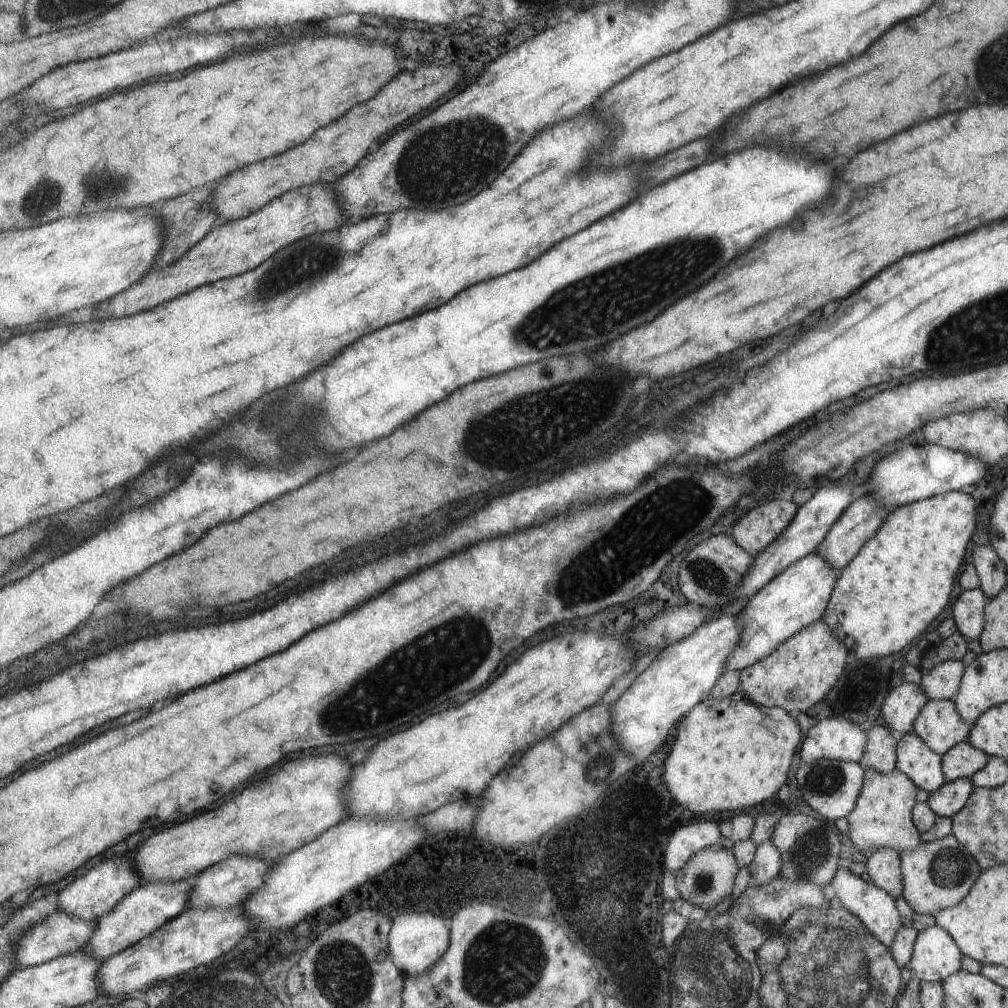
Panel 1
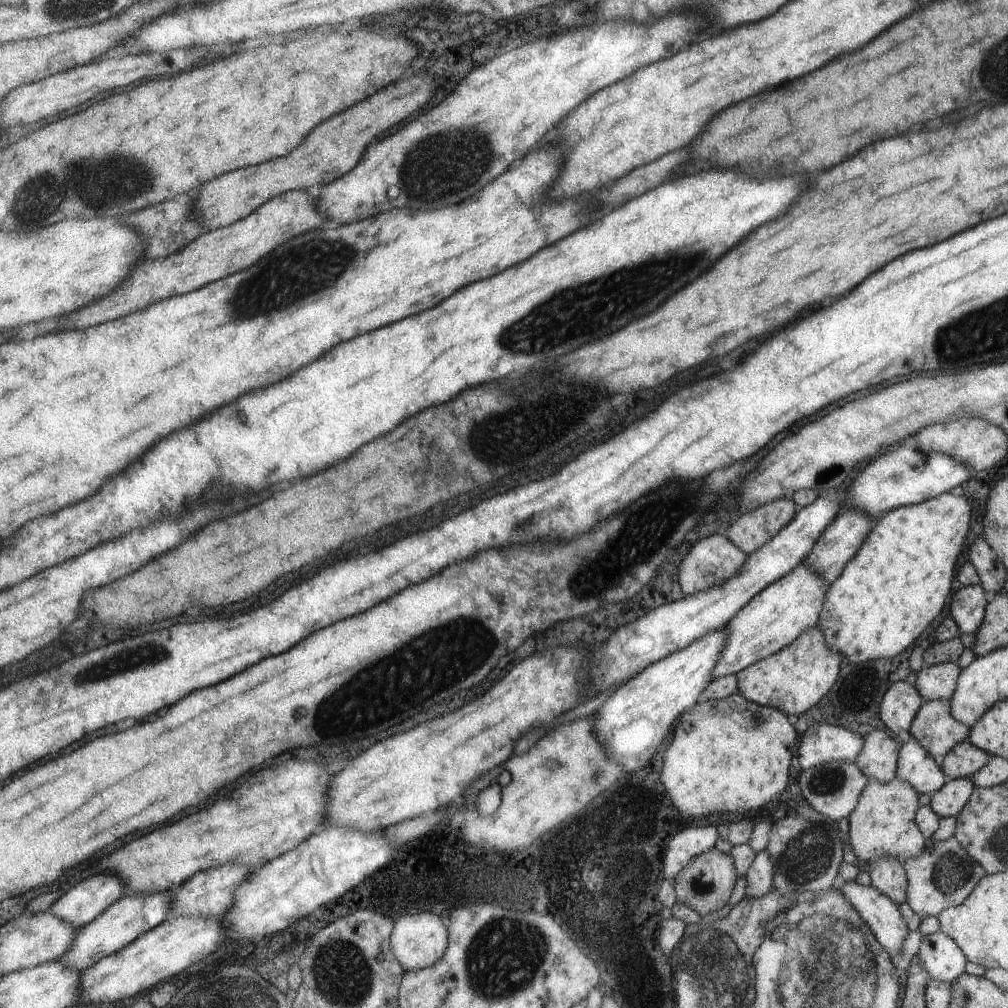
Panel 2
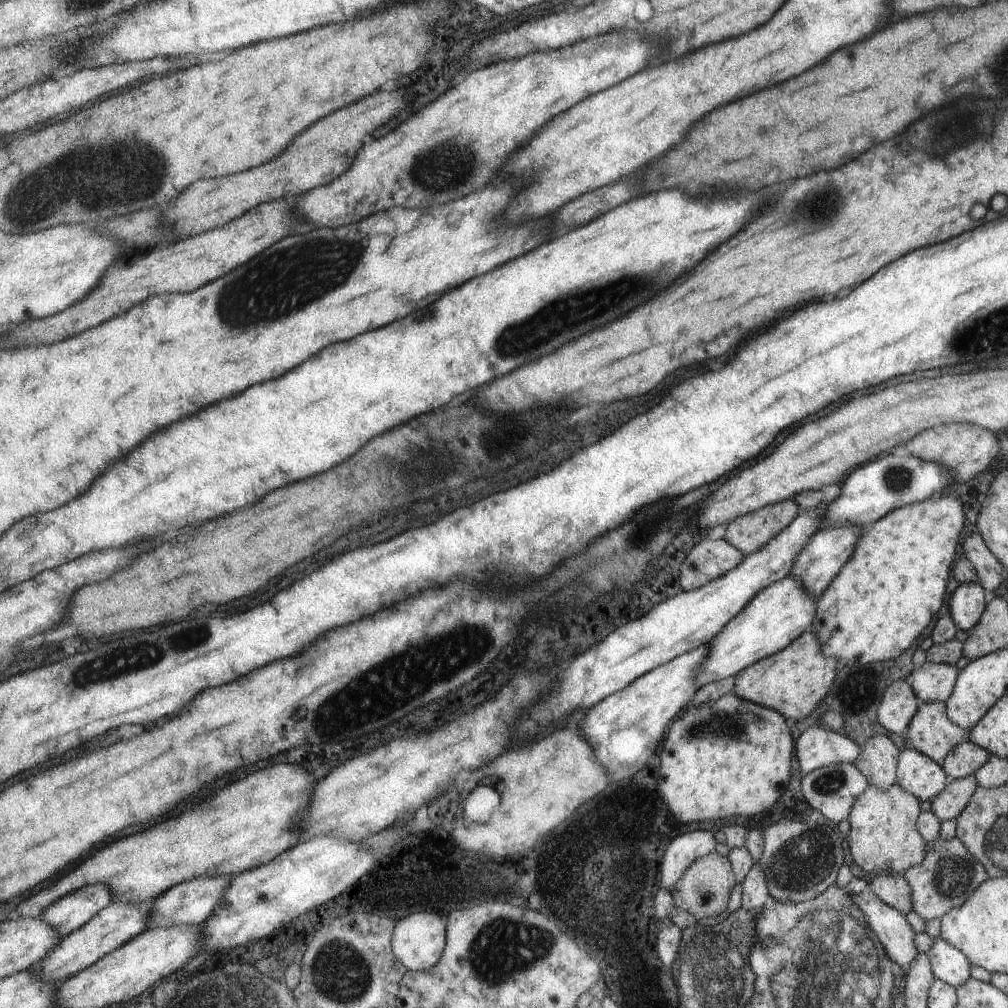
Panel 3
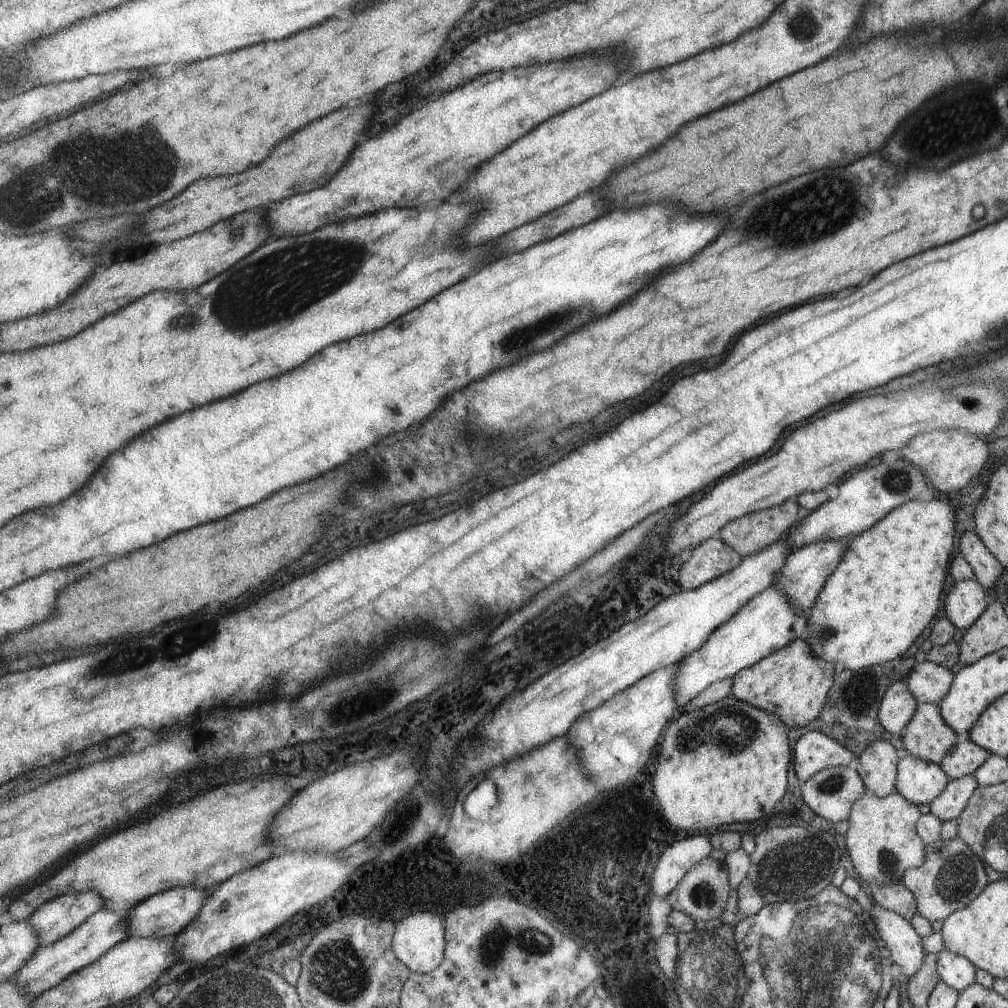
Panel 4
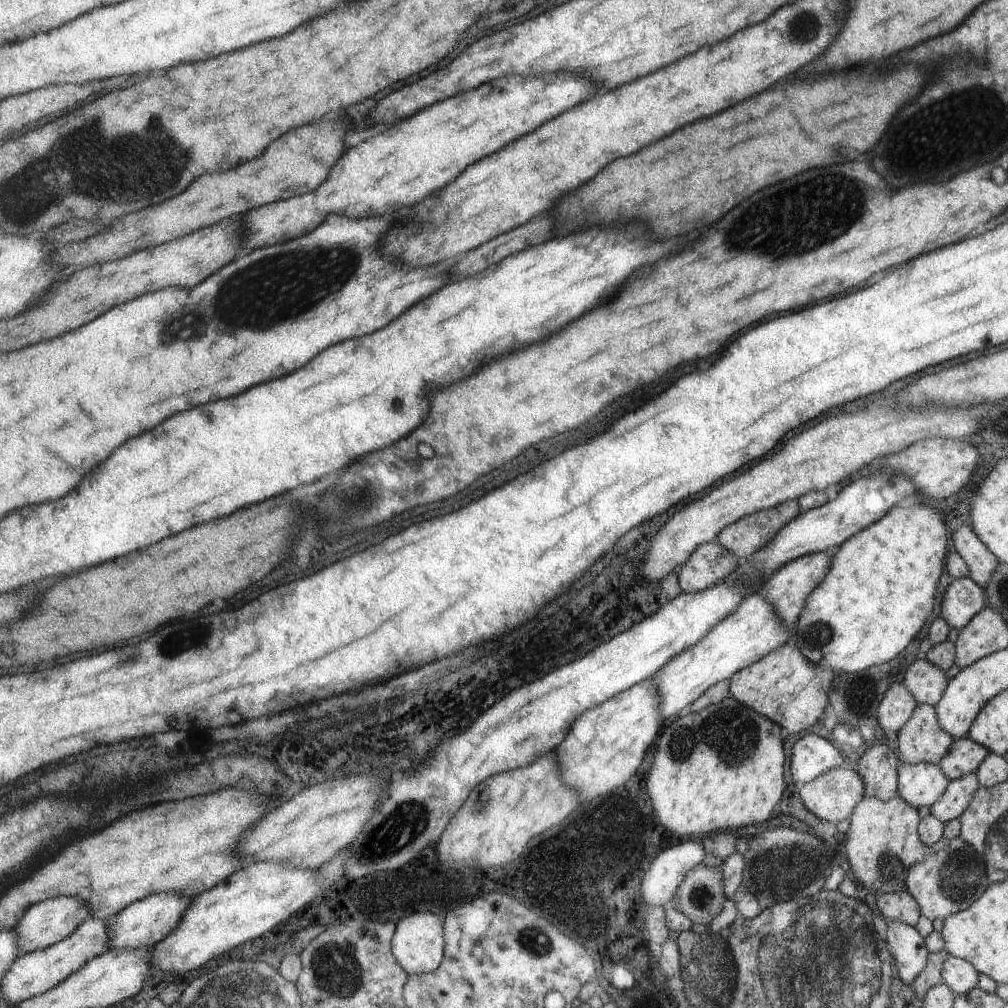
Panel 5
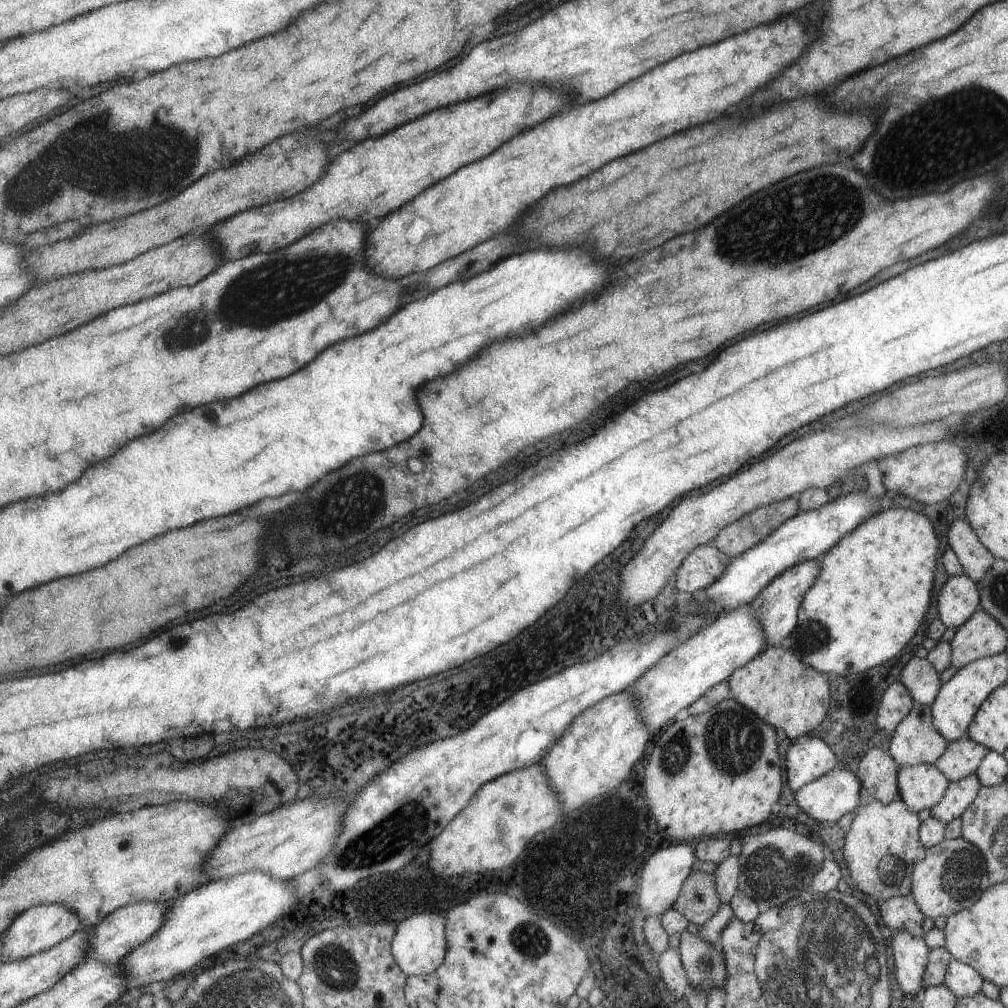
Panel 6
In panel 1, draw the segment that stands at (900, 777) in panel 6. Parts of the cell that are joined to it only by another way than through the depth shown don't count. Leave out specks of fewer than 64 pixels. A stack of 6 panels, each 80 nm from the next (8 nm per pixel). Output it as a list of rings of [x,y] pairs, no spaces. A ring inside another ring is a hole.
[[[909,732],[901,738],[896,746],[896,768],[895,771],[902,772],[913,782],[918,789],[931,792],[939,789],[946,781],[940,767],[940,755],[929,747],[915,733]]]

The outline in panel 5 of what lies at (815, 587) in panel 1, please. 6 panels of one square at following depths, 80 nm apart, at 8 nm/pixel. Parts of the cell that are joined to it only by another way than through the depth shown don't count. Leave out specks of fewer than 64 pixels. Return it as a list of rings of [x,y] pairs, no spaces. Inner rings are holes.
[[[755,592],[747,595],[735,612],[718,622],[697,644],[682,650],[652,674],[659,688],[663,718],[667,722],[677,718],[684,708],[701,698],[708,688],[730,679],[745,666],[757,662],[785,642],[790,642],[795,632],[796,624],[791,629],[785,629],[764,598]]]

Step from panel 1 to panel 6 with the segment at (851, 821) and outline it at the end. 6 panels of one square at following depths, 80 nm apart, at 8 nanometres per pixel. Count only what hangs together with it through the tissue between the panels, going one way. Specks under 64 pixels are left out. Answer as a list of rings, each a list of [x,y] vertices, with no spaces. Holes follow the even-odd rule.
[[[898,797],[887,804],[872,800],[855,808],[854,818],[845,832],[842,856],[857,890],[871,896],[877,903],[912,892],[912,868],[925,854],[917,838],[919,818]]]

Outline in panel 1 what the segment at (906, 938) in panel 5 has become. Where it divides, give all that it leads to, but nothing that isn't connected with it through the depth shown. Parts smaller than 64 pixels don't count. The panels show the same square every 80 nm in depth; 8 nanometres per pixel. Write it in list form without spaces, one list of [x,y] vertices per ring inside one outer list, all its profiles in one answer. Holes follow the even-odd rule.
[[[838,867],[829,884],[834,889],[834,896],[839,904],[857,915],[857,918],[860,918],[860,921],[889,948],[901,926],[898,909],[896,908],[899,902],[892,895],[887,894],[871,882],[865,882],[861,877],[854,876],[852,872],[843,867]]]

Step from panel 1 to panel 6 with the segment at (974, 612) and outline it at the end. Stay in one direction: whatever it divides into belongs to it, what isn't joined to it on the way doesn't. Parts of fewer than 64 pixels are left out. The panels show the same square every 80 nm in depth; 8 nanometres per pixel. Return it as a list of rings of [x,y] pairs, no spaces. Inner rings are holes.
[[[948,575],[937,596],[937,616],[946,628],[959,628],[977,608],[977,588],[967,575]]]

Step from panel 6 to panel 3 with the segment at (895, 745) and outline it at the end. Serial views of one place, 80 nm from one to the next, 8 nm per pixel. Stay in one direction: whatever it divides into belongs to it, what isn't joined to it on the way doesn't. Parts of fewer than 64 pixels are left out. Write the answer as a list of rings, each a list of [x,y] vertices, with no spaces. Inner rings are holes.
[[[941,701],[920,702],[907,728],[910,748],[940,764],[967,737],[967,732],[948,719],[945,707]]]

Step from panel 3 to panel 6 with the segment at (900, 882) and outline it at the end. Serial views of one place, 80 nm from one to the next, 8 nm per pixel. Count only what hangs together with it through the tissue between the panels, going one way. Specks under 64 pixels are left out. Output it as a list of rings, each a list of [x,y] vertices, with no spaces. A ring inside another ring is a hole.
[[[911,894],[888,898],[878,903],[878,910],[881,920],[890,930],[921,935],[921,923],[925,916]]]

